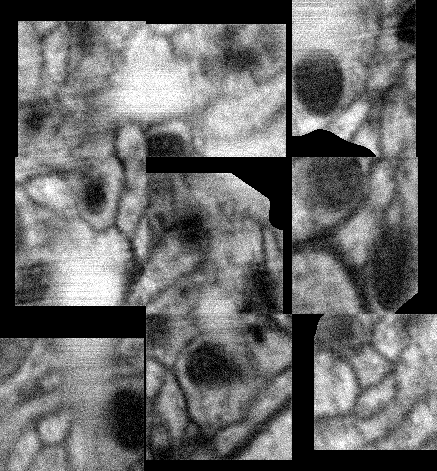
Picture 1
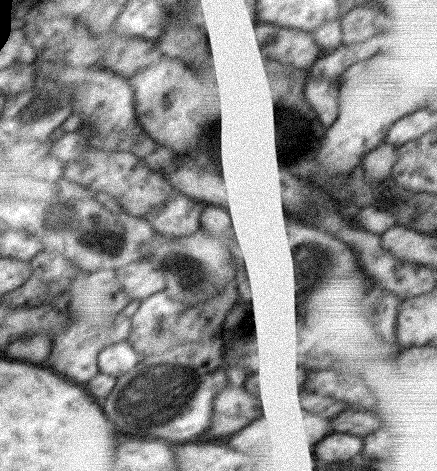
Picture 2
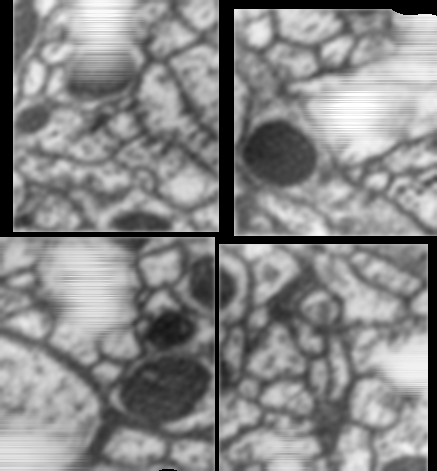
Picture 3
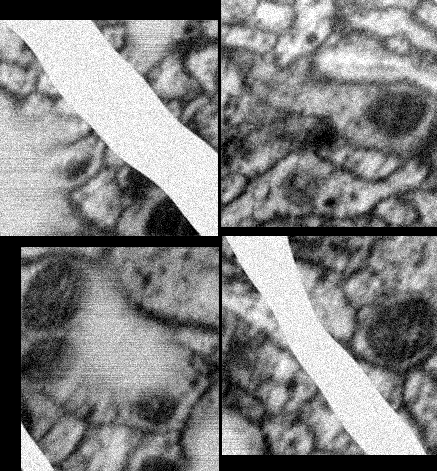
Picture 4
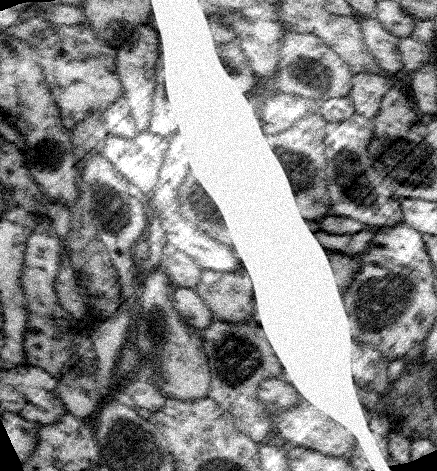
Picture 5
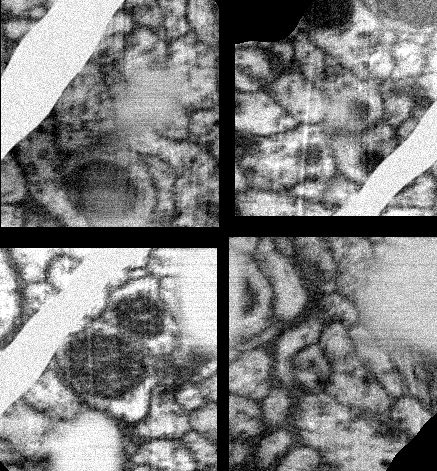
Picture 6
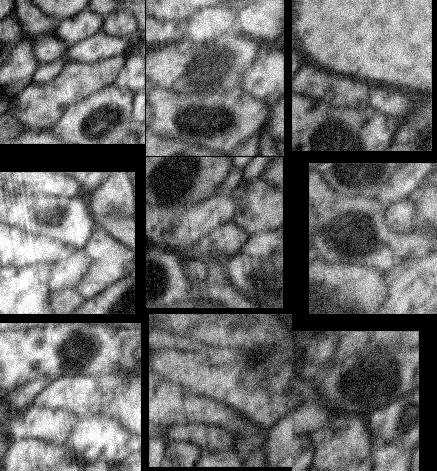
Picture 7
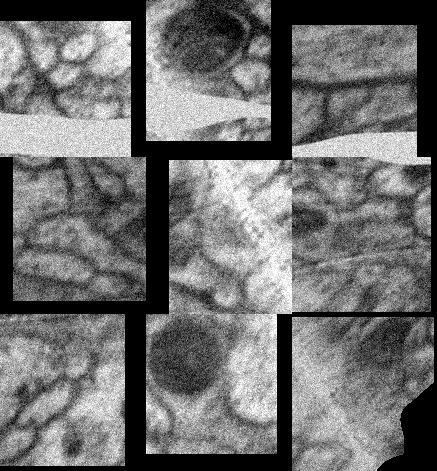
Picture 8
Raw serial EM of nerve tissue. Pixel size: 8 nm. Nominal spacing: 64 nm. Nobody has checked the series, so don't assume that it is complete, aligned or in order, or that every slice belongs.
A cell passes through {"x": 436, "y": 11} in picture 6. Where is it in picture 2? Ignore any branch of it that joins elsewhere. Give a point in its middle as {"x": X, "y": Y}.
{"x": 31, "y": 114}

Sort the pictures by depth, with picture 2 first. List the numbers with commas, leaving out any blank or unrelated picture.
2, 8, 3, 6, 4, 1, 5, 7

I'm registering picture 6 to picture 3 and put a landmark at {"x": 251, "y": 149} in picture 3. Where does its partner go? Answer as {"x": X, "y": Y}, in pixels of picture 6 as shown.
{"x": 83, "y": 171}

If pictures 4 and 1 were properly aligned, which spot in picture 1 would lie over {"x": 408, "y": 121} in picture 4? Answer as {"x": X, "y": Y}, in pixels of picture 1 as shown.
{"x": 271, "y": 39}

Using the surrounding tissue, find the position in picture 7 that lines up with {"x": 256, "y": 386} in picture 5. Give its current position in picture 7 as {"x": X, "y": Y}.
{"x": 388, "y": 228}

